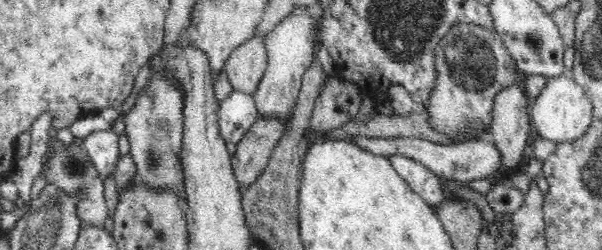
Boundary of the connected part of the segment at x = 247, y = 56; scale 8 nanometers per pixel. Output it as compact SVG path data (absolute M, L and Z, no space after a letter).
M250 36L239 43L223 61L222 69L234 89L254 93L267 66L267 51L262 38Z

